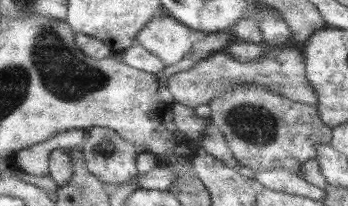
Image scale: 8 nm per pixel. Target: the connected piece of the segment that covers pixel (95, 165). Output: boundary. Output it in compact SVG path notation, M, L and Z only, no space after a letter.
M93 126L82 150L88 170L105 185L122 184L140 174L136 157L141 150L115 130Z

